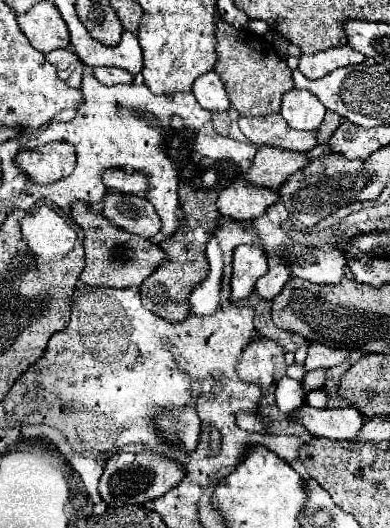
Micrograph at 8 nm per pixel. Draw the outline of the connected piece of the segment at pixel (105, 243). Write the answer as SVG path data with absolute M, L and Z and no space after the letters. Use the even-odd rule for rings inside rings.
M77 202L77 206L73 206L71 218L85 232L85 240L83 240L85 268L81 272L81 280L89 286L109 286L109 288L139 286L141 280L151 276L155 272L155 268L165 260L165 252L159 246L151 244L147 238L119 230L117 226L113 226L109 220L99 216L99 212L91 210L83 202ZM85 214L97 214L95 218L99 222L91 222L89 226L85 226Z

